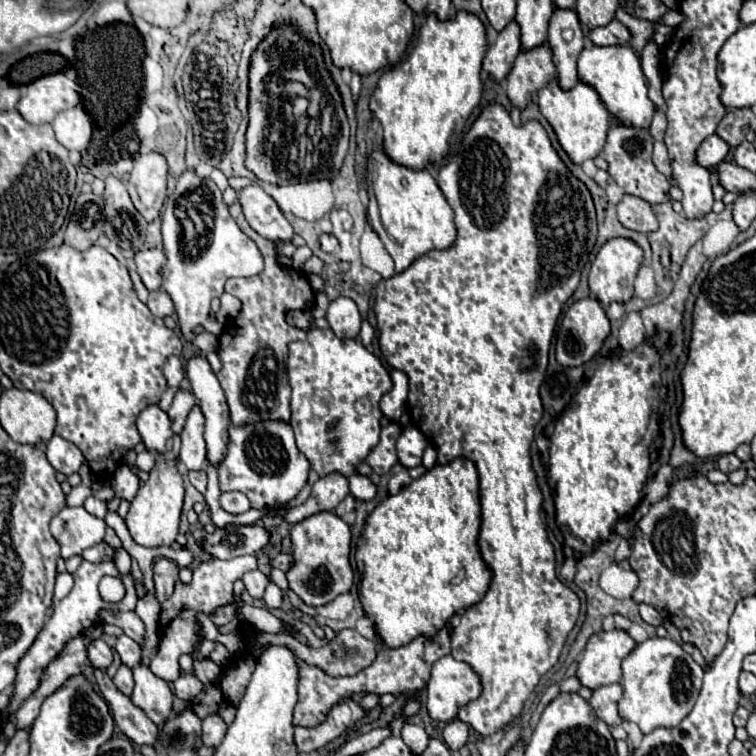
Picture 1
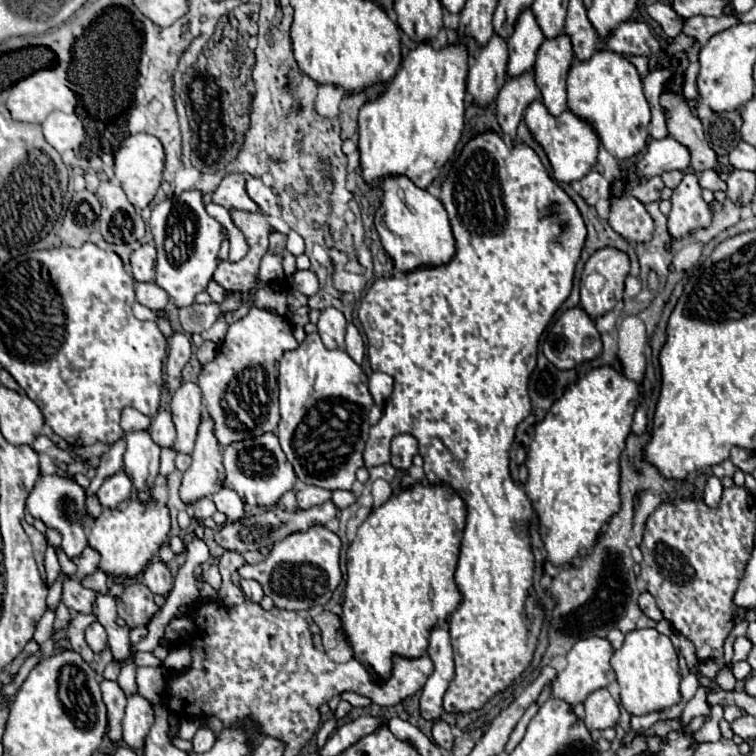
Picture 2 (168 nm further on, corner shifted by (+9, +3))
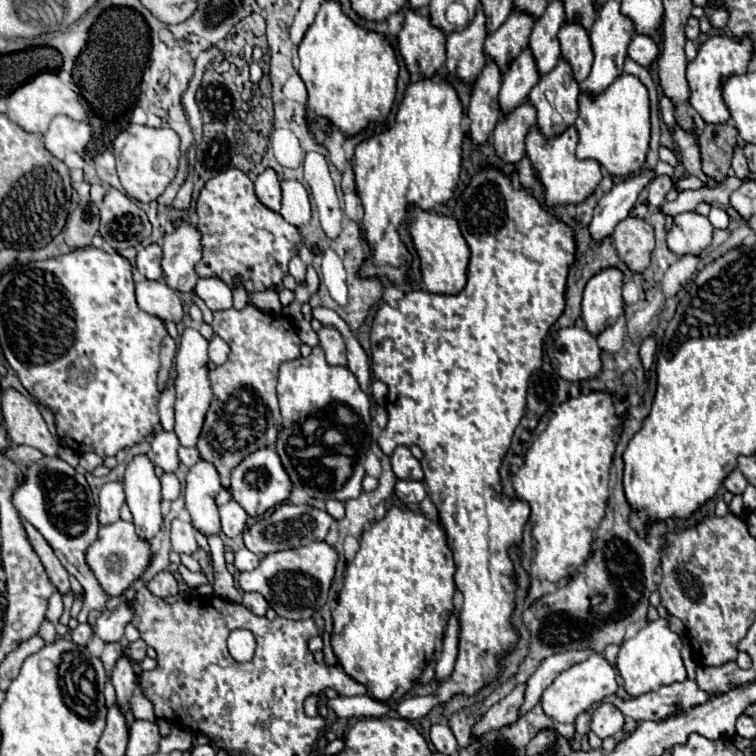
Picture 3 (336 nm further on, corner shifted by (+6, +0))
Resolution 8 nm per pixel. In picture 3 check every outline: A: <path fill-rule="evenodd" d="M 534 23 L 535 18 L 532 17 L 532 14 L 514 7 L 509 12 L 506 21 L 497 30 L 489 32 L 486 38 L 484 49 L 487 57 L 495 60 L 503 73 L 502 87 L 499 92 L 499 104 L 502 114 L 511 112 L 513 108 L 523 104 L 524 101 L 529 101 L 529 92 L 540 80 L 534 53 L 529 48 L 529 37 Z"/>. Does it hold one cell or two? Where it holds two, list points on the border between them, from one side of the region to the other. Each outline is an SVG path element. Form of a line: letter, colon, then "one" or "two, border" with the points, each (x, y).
A: two, border (528, 46), (508, 65), (505, 73)

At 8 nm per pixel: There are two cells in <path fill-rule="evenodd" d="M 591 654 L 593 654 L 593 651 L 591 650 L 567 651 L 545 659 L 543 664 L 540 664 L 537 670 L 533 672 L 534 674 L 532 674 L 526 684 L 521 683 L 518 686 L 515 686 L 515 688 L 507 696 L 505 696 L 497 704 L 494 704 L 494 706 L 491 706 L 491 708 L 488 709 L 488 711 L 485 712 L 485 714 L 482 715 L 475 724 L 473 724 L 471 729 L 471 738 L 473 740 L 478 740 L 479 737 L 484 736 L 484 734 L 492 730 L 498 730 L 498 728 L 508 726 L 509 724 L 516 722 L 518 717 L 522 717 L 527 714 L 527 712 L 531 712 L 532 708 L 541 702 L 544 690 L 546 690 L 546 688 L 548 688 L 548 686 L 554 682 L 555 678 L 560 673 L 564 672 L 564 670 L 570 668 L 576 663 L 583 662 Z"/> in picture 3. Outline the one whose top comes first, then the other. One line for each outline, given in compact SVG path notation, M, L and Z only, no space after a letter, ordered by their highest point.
M567 651L548 657L543 664L533 672L525 684L524 700L519 709L519 717L531 712L532 708L541 702L542 694L555 678L567 668L583 662L593 654L593 651Z
M521 683L500 702L491 706L484 715L473 724L471 729L471 738L478 740L479 737L492 731L498 730L516 722L519 717L519 709L524 700L525 684Z

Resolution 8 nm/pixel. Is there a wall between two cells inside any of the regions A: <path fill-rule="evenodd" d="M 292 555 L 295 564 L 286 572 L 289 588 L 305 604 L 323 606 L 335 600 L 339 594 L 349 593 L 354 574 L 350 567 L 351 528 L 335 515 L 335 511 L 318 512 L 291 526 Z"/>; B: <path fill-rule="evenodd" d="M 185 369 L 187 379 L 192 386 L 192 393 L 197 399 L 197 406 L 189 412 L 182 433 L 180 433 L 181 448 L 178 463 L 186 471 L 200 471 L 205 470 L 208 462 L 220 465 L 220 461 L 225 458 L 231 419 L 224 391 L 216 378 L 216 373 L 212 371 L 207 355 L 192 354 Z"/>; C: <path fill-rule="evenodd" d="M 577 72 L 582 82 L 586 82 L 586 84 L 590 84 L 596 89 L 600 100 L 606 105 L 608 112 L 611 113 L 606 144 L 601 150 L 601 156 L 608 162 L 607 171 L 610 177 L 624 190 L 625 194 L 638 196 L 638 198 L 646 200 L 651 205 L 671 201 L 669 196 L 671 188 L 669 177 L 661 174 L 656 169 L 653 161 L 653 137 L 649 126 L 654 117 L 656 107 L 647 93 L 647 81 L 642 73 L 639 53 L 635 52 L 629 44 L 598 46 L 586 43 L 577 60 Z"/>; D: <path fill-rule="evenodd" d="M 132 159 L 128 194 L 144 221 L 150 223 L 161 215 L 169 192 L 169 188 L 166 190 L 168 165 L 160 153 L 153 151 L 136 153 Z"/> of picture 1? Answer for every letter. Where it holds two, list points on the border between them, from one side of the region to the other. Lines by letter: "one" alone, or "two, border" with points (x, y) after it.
A: one
B: two, border (197, 404), (204, 418), (203, 440), (208, 461)
C: two, border (611, 115), (615, 115), (625, 125), (648, 127)
D: one

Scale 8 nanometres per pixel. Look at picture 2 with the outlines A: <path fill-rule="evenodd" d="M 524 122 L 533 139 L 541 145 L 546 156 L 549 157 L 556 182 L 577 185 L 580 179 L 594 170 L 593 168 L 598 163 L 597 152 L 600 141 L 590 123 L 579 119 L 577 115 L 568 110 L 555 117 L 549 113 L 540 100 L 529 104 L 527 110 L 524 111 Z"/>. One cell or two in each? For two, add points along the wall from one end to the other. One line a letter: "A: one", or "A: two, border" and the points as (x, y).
A: one

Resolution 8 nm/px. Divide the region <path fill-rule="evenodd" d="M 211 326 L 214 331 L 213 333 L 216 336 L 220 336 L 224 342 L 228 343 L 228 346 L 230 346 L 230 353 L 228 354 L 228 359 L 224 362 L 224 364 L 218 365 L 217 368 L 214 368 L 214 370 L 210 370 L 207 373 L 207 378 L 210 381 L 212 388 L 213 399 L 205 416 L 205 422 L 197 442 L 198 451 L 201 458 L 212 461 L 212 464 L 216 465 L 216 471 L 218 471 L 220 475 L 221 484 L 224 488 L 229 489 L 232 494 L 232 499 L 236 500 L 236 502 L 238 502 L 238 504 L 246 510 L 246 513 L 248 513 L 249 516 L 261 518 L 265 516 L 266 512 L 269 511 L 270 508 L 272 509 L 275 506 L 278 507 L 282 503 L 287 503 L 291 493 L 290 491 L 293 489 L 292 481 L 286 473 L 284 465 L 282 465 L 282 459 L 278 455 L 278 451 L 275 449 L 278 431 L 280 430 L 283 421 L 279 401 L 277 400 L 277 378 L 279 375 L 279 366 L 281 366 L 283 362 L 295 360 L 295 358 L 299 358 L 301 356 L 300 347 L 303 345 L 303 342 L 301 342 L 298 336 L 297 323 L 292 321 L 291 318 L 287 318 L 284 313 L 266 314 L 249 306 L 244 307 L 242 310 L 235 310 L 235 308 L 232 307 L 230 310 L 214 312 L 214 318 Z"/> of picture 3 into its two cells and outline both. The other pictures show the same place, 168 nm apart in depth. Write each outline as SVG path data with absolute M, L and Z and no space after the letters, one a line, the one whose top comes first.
M244 307L242 310L230 310L214 312L211 328L216 336L220 336L230 346L228 359L224 364L218 365L214 370L207 373L212 388L213 399L205 416L205 422L197 442L201 458L212 461L216 465L216 471L220 475L221 484L224 488L231 487L231 471L240 464L244 457L266 446L275 447L278 431L283 418L277 400L277 378L279 366L283 362L299 358L301 342L297 323L282 314L266 314L254 307Z
M273 446L260 448L244 457L231 471L231 487L229 491L232 499L236 500L251 517L261 518L270 508L287 503L290 491L293 489L292 481L286 473L282 459Z

